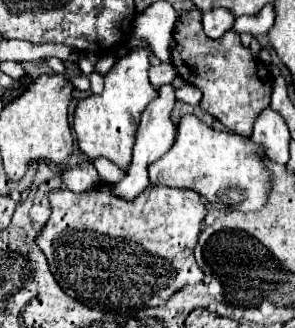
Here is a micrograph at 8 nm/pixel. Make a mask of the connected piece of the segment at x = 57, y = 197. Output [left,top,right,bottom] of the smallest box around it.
[36,182,208,312]

